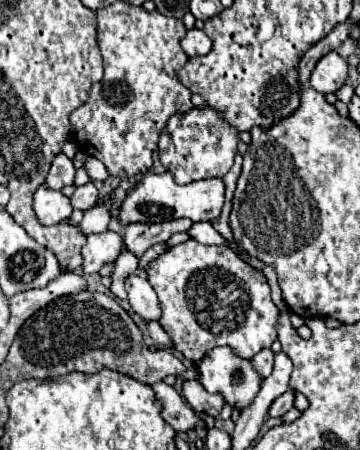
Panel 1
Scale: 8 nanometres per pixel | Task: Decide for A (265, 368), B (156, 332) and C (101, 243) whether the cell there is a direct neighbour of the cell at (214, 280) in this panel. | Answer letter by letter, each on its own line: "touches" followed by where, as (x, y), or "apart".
A: touches (260, 350)
B: touches (167, 333)
C: apart

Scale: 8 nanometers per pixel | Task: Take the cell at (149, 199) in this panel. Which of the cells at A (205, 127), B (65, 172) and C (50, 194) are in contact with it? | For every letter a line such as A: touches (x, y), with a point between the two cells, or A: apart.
A: touches (190, 182)
B: apart
C: apart

